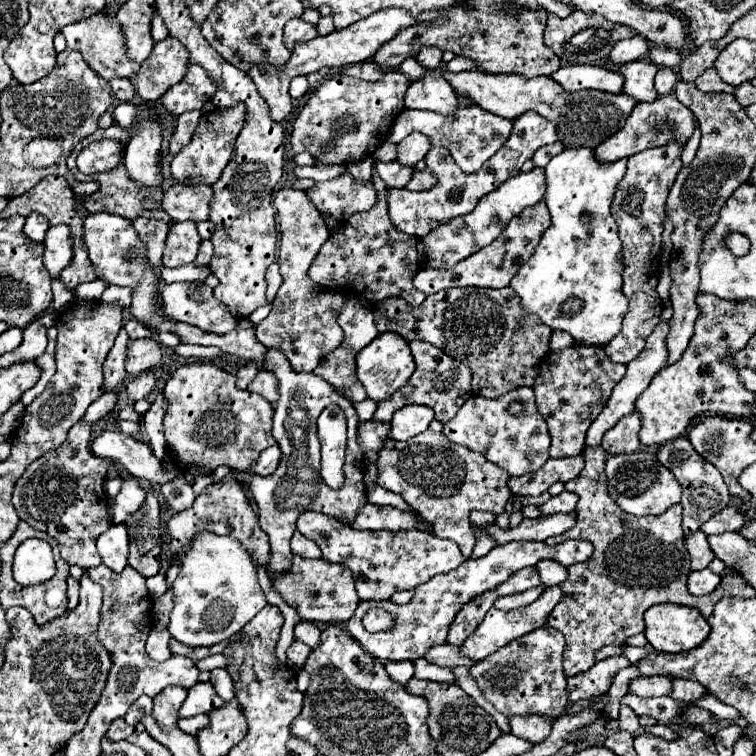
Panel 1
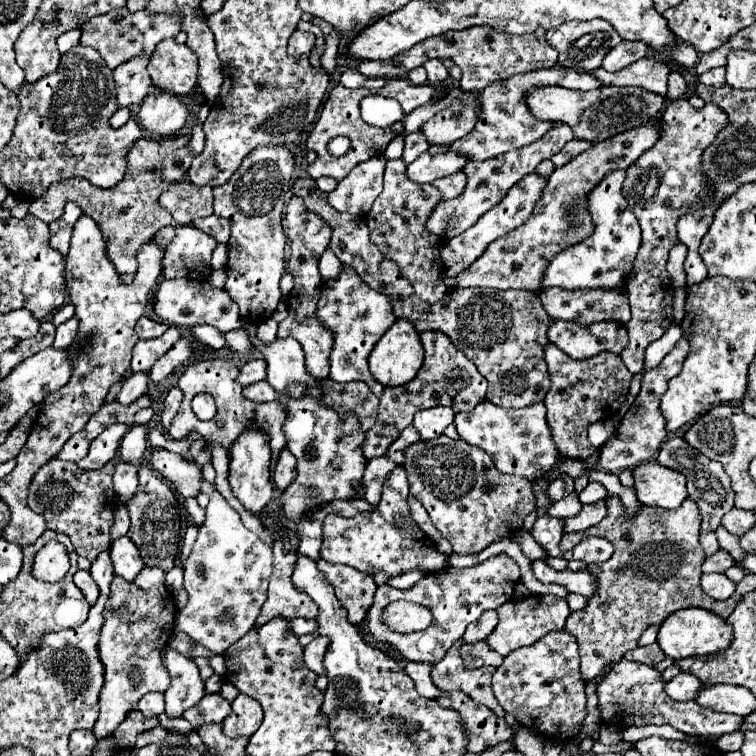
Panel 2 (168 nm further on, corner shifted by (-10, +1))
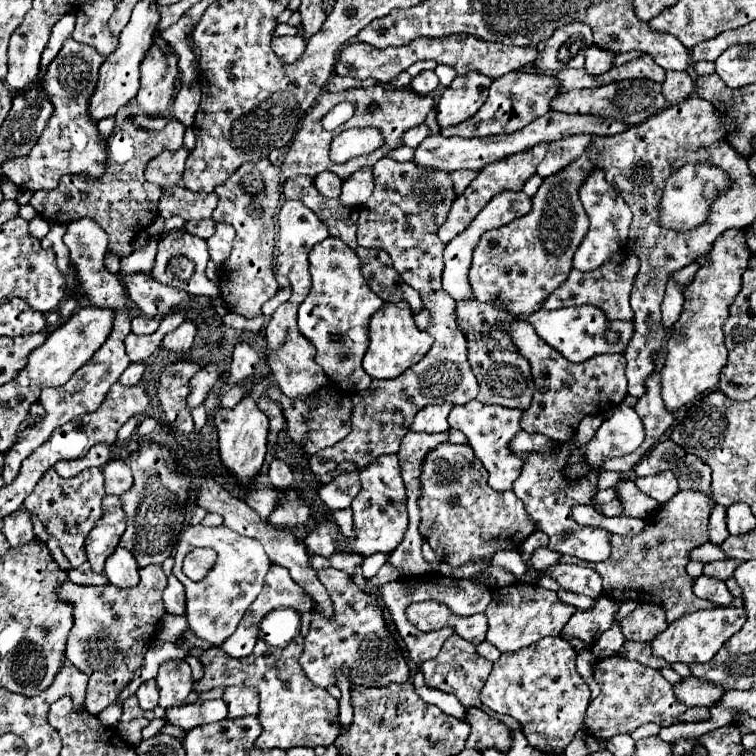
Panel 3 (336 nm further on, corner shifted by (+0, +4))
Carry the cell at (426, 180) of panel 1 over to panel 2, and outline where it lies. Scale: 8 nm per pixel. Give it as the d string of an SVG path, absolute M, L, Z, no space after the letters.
M463 172L445 176L445 178L437 180L437 182L433 182L433 186L437 186L443 192L445 198L457 198L459 194L463 194L465 184L467 184L467 176Z

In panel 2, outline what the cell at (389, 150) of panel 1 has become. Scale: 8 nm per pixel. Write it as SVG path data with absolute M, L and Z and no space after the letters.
M417 130L415 134L407 134L405 136L405 150L403 150L403 160L409 164L415 158L419 158L425 150L429 148L427 138L423 138L423 132Z

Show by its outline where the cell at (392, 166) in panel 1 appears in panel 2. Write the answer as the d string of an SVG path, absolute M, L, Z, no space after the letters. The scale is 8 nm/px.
M451 150L435 156L429 156L429 152L423 152L417 160L413 160L407 166L407 176L413 182L435 182L437 178L461 172L467 162L469 162L467 158L463 160L461 154L455 154Z

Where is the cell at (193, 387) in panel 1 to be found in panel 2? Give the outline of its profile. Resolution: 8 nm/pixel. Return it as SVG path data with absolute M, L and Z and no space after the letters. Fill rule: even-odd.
M205 360L205 362L191 364L185 370L185 374L179 378L179 388L183 392L183 402L181 402L181 408L179 408L177 416L169 424L169 436L173 440L181 440L189 432L195 430L195 432L201 434L201 438L205 442L219 442L225 448L229 448L249 424L255 424L263 432L269 434L271 450L273 452L281 452L287 446L287 438L283 434L283 422L287 418L287 410L283 408L283 404L279 400L273 400L273 402L267 402L267 404L257 404L257 402L245 400L243 394L241 394L241 390L243 390L241 384L235 382L237 374L239 374L239 368L233 366L233 362L229 362L229 360ZM199 392L211 394L215 398L215 404L217 404L217 414L207 422L195 418L195 414L191 414L191 398L195 394L199 394ZM217 422L223 422L223 428L219 428Z

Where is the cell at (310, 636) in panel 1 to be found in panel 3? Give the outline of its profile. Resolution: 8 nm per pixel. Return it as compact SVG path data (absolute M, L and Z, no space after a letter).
M277 609L277 611L271 611L261 621L261 635L259 637L273 647L283 647L293 637L299 635L299 625L301 625L301 615L297 611Z

